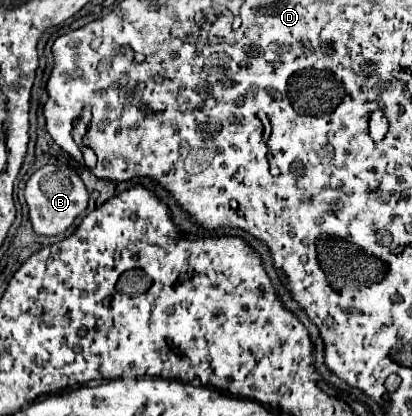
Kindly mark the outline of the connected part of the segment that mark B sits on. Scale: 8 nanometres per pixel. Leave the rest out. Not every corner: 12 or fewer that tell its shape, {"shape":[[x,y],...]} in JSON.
{"shape":[[44,165],[26,183],[30,223],[60,235],[88,207],[82,179]]}

